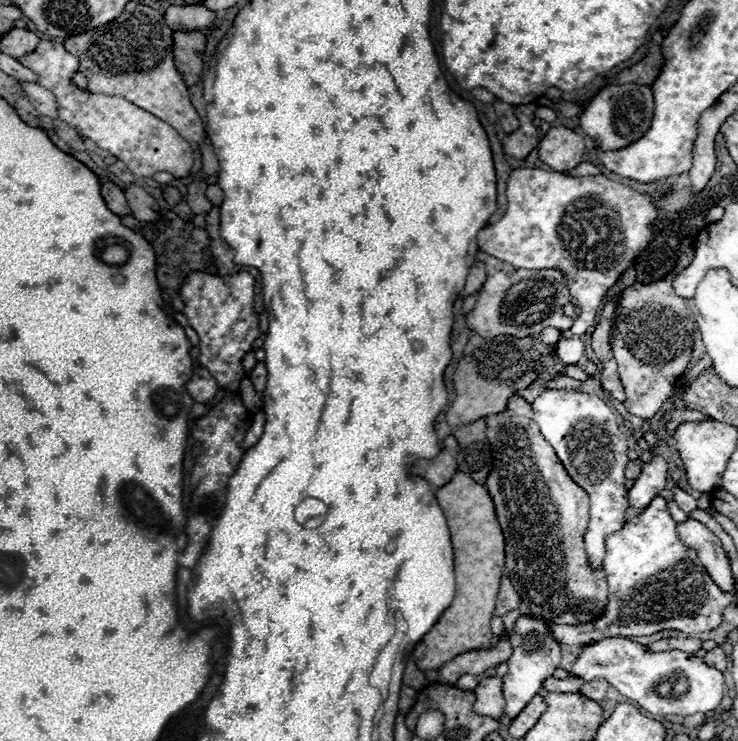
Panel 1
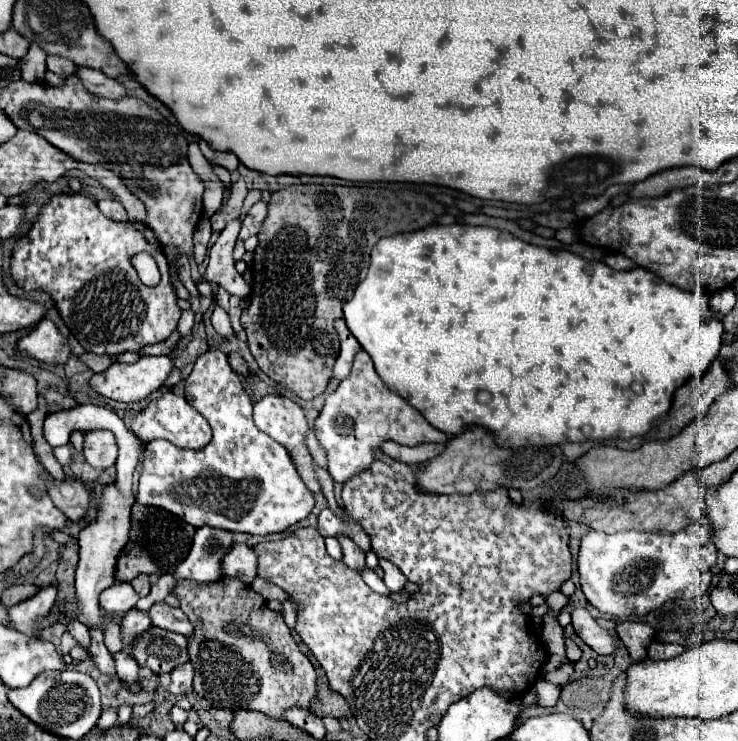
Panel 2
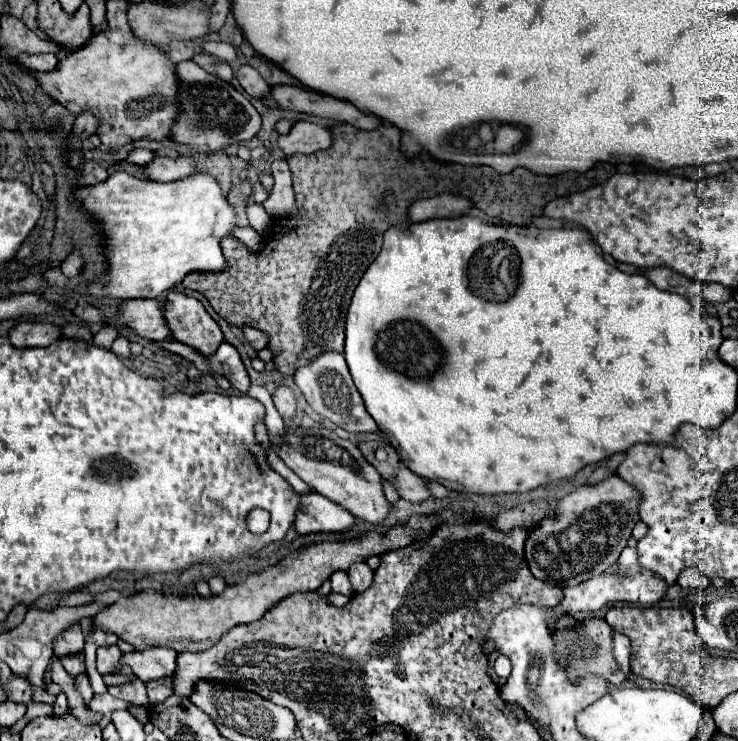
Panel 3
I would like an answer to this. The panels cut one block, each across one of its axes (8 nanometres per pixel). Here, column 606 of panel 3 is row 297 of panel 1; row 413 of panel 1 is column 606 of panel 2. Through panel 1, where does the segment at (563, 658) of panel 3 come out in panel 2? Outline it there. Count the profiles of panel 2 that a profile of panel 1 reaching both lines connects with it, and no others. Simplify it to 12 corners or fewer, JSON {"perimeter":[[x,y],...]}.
{"perimeter":[[574,608],[576,634],[600,656],[614,656],[616,636],[586,608]]}

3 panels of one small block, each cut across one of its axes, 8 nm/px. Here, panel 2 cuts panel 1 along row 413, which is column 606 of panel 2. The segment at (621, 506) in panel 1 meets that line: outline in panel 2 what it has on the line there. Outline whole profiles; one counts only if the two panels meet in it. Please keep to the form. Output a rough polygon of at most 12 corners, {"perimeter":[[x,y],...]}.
{"perimeter":[[706,516],[674,534],[582,538],[582,592],[608,616],[700,598]]}

